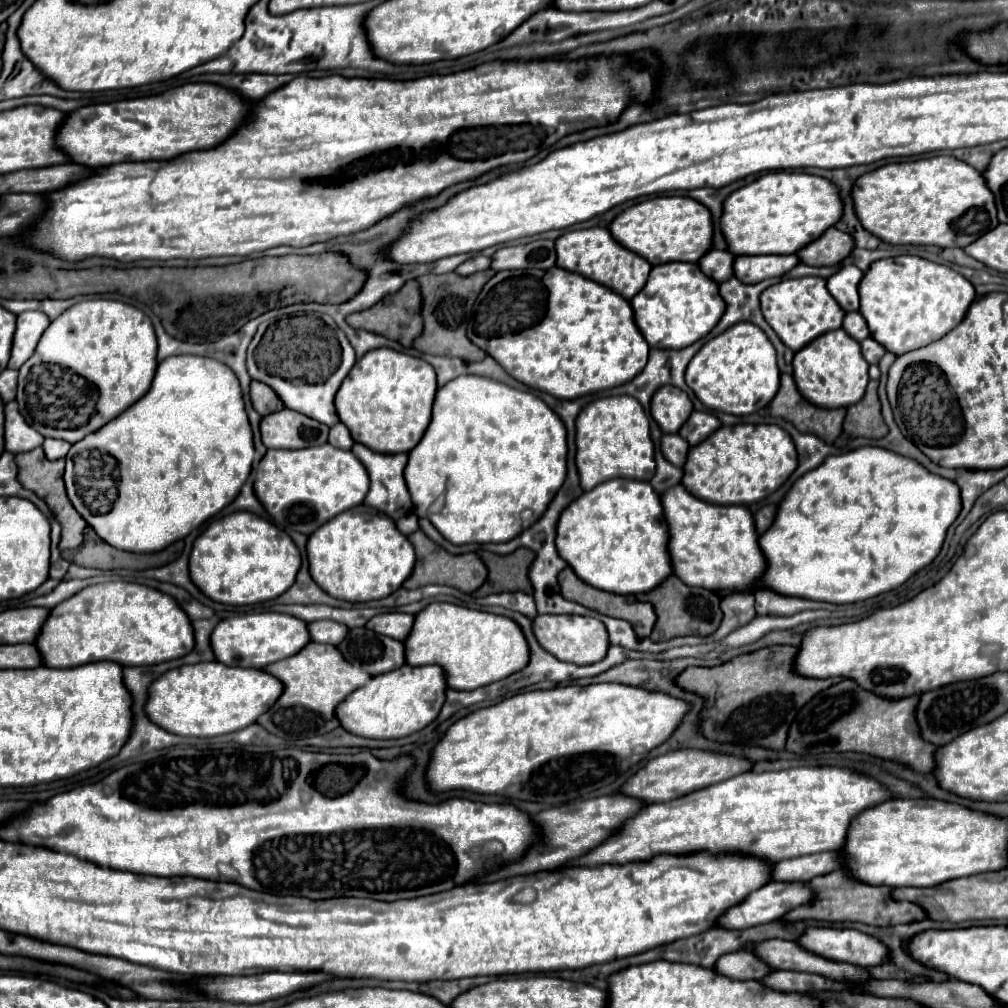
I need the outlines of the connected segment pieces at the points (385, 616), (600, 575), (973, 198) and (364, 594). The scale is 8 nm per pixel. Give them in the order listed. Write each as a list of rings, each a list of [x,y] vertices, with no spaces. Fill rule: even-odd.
[[[380,613],[380,615],[374,615],[366,623],[366,627],[374,629],[380,635],[388,635],[392,639],[404,641],[412,629],[412,623],[414,623],[414,617],[406,613]]]
[[[610,479],[582,493],[558,517],[556,547],[560,557],[574,569],[574,573],[584,583],[612,585],[612,587],[596,587],[596,589],[608,589],[610,593],[618,593],[618,595],[648,593],[670,575],[668,555],[664,555],[664,517],[660,517],[660,497],[646,481]]]
[[[944,155],[878,167],[856,181],[852,197],[864,229],[896,245],[910,243],[964,249],[1000,223],[994,195],[984,175],[968,163]]]
[[[368,505],[348,509],[316,529],[308,537],[306,553],[310,575],[320,589],[352,603],[384,599],[394,593],[408,579],[408,573],[412,573],[416,559],[414,547],[396,529],[394,521]]]

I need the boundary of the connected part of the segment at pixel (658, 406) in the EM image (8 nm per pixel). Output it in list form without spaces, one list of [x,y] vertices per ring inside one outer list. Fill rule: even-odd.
[[[672,385],[660,387],[652,395],[650,403],[650,413],[654,421],[660,425],[662,433],[678,433],[680,425],[692,413],[692,401],[688,399],[688,395]]]

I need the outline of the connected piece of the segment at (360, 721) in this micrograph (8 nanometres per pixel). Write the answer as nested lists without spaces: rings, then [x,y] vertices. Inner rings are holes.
[[[402,665],[396,671],[374,675],[366,685],[356,689],[356,693],[348,695],[336,707],[336,717],[340,721],[340,727],[344,727],[352,735],[368,739],[398,739],[424,729],[436,719],[444,705],[444,691],[446,679],[440,667]]]

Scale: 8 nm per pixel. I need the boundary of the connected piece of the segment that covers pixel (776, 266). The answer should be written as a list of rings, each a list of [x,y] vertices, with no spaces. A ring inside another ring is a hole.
[[[740,255],[734,261],[734,275],[744,283],[760,283],[770,277],[782,277],[800,263],[798,255]]]

